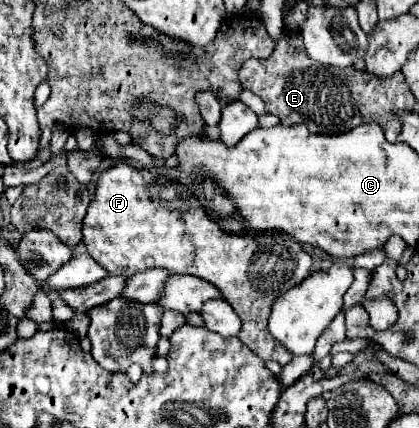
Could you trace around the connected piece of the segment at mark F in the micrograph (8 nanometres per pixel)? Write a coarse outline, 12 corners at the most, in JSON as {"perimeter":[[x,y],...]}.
{"perimeter":[[105,169],[83,243],[109,275],[207,279],[263,361],[271,303],[311,271],[293,239],[223,231],[177,179]]}

